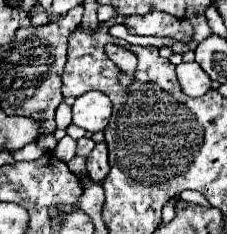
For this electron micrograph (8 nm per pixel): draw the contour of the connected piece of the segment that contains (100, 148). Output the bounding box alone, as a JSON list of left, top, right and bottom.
[87,143,109,183]

